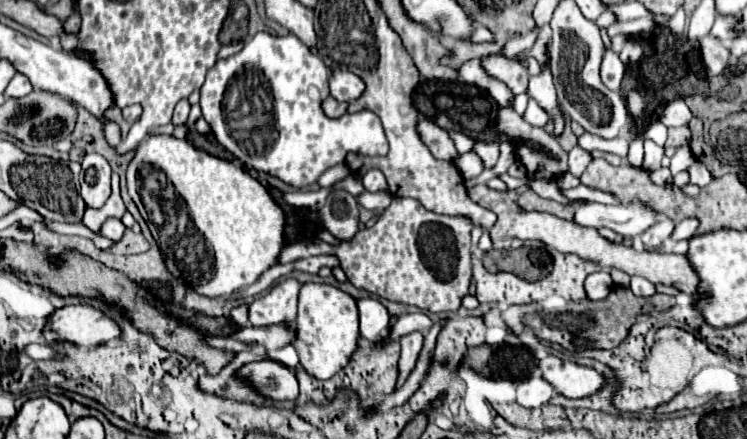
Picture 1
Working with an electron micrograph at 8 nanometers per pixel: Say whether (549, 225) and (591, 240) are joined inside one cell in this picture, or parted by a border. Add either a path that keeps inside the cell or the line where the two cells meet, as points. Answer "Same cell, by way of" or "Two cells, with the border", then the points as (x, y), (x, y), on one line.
Same cell, by way of (568, 236)

